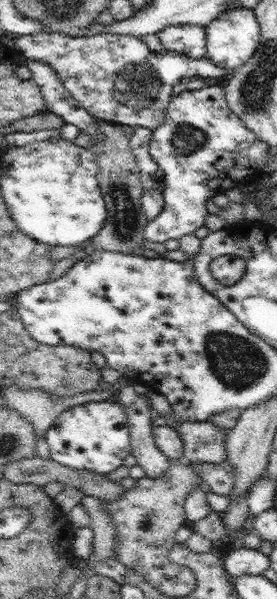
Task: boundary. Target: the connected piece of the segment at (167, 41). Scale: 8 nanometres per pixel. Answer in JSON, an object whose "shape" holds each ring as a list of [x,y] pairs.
{"shape":[[[168,25],[157,36],[165,51],[181,53],[195,59],[206,57],[206,32],[200,25]]]}

